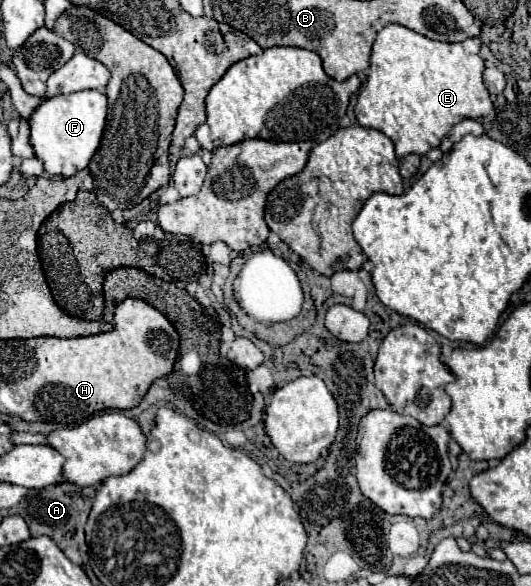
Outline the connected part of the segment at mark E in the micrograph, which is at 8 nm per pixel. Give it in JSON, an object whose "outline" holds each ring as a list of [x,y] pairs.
{"outline":[[[388,24],[376,34],[374,40],[368,80],[354,106],[356,120],[360,126],[384,132],[394,142],[398,158],[408,154],[424,156],[430,148],[440,146],[440,140],[448,136],[456,122],[464,118],[492,122],[492,118],[496,118],[494,104],[482,82],[482,72],[484,60],[478,54],[468,54],[460,42],[436,42],[400,24]]]}

